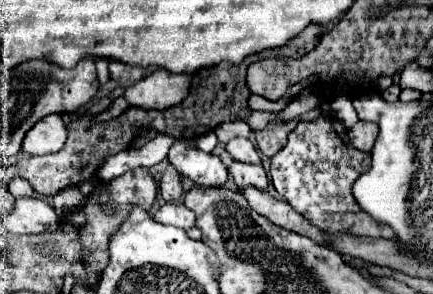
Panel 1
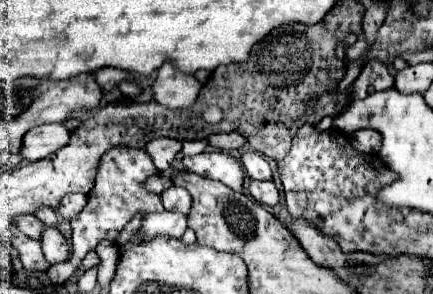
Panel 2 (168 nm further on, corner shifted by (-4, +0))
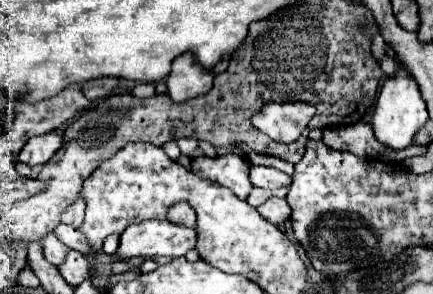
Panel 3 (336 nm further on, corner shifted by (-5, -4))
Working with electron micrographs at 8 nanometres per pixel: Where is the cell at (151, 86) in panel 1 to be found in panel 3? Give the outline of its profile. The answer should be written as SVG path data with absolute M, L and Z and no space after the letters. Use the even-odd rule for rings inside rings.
M182 54L172 62L166 86L168 96L174 102L186 102L200 94L206 94L212 88L212 72L196 64L192 54Z

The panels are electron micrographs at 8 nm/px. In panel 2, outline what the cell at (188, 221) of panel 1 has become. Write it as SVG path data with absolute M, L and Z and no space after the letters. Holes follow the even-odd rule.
M159 212L143 216L143 224L135 234L137 242L149 242L157 236L181 238L187 230L187 216L179 216L179 212Z

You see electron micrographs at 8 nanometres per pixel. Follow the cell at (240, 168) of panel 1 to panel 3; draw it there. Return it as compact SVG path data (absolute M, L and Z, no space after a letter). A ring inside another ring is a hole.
M272 196L264 204L260 204L258 212L260 212L262 218L266 218L268 222L272 222L276 226L282 224L282 222L286 222L290 218L290 206L288 206L288 202L284 198L276 198L276 196Z

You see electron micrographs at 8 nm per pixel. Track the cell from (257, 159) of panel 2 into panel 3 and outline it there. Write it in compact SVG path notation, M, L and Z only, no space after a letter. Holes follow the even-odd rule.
M252 166L250 168L250 182L258 188L280 188L280 186L290 186L292 178L286 176L284 172L276 170L276 168L266 168L266 166Z

